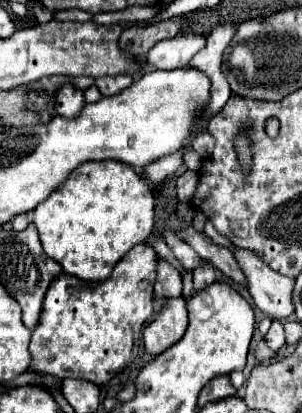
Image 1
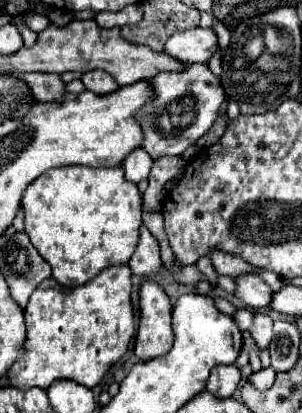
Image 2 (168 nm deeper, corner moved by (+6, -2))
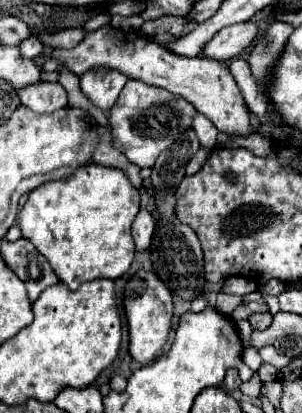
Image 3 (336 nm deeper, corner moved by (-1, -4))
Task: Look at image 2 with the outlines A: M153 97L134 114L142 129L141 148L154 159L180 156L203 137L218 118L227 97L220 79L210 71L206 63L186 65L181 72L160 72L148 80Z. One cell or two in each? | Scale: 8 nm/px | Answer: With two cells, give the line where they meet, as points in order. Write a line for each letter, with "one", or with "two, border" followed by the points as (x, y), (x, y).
A: one

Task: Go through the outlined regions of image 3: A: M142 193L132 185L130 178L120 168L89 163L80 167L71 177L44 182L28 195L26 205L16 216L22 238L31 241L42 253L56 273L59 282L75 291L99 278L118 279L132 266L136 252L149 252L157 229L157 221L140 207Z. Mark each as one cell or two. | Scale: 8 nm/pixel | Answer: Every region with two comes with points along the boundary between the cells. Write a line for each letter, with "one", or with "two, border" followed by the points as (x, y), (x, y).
A: two, border (141, 208), (131, 223), (130, 232), (136, 251)

